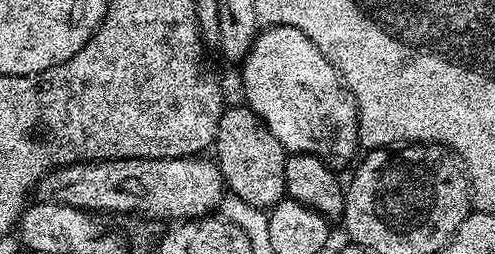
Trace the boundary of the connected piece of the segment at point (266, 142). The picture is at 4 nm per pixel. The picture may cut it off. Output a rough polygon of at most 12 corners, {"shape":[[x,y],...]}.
{"shape":[[246,103],[224,108],[213,157],[260,211],[287,197],[288,150]]}

